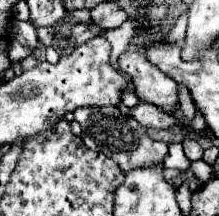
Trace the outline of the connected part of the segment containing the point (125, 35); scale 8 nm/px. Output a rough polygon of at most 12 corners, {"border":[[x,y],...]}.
{"border":[[130,19],[119,28],[104,31],[112,47],[110,64],[128,48],[134,33]]}

